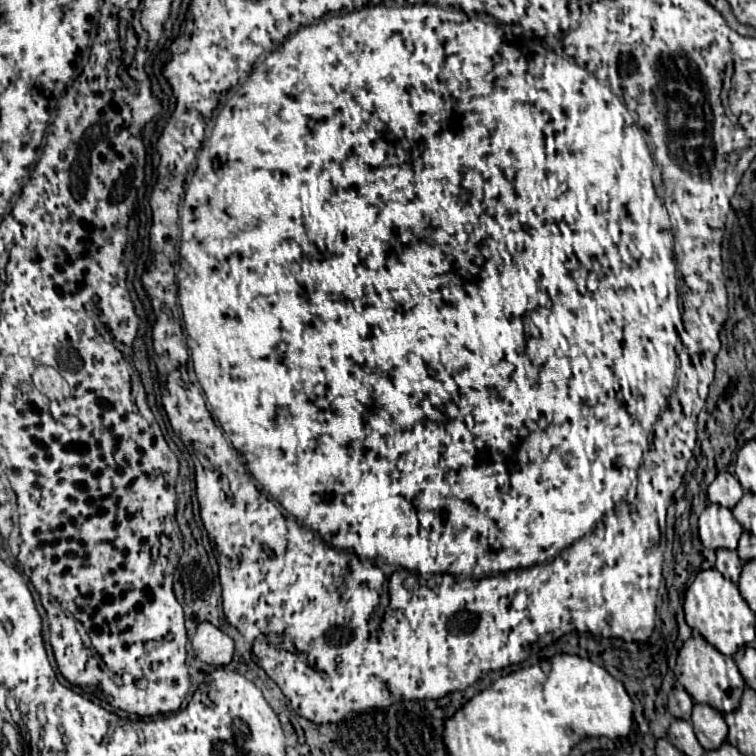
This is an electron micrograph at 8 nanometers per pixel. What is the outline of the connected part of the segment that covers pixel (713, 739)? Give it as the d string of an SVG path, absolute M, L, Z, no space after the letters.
M694 704L692 726L704 750L716 750L726 740L726 734L728 734L724 716L706 704Z

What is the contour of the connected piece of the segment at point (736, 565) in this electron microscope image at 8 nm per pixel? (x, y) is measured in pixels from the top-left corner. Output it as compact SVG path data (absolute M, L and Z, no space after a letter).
M716 550L716 570L722 572L724 578L738 582L740 570L742 570L742 560L732 550Z

